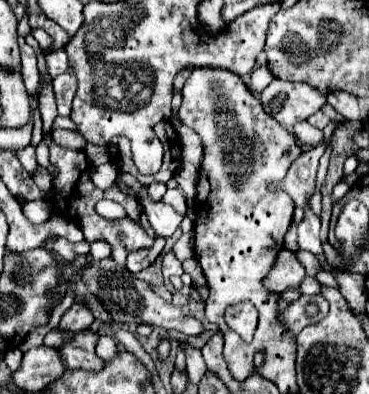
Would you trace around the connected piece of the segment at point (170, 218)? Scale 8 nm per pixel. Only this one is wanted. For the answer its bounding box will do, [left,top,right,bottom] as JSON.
[137,185,183,239]

